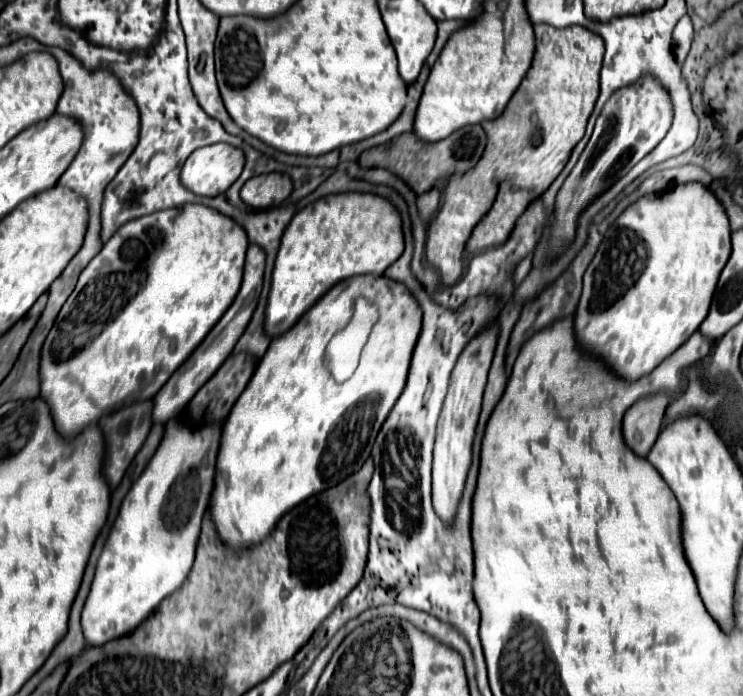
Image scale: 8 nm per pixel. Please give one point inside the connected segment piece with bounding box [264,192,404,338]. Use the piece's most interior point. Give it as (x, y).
(350, 234)

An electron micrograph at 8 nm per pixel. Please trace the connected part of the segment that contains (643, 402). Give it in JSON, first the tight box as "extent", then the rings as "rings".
{"extent":[622,394,670,458],"rings":[[[666,394],[640,398],[634,406],[630,406],[622,420],[622,434],[626,446],[640,458],[646,458],[650,448],[654,446],[662,418],[666,412],[670,398]]]}

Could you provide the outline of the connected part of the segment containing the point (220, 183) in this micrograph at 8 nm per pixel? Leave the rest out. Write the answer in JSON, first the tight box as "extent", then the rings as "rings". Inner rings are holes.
{"extent":[182,144,244,196],"rings":[[[228,144],[204,146],[188,156],[182,166],[182,184],[198,196],[224,194],[244,168],[244,152]]]}

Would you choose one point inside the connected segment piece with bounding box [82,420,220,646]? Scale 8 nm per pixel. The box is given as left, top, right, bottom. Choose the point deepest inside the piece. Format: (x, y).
(150, 551)

